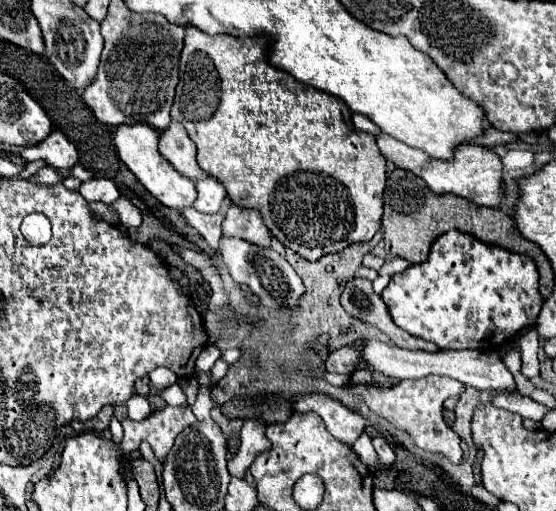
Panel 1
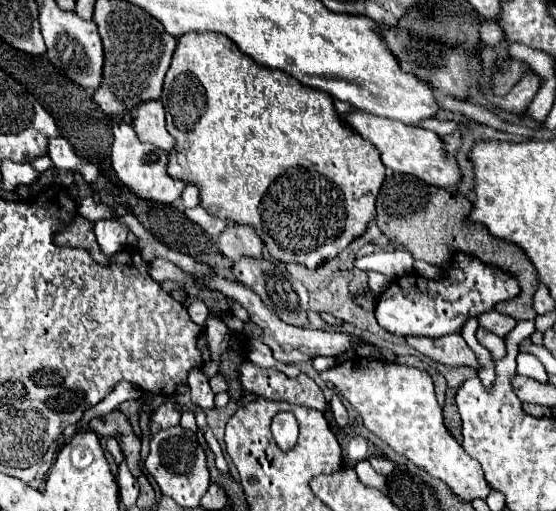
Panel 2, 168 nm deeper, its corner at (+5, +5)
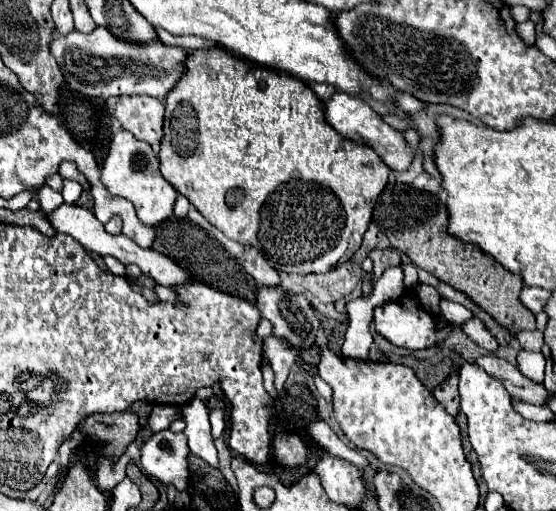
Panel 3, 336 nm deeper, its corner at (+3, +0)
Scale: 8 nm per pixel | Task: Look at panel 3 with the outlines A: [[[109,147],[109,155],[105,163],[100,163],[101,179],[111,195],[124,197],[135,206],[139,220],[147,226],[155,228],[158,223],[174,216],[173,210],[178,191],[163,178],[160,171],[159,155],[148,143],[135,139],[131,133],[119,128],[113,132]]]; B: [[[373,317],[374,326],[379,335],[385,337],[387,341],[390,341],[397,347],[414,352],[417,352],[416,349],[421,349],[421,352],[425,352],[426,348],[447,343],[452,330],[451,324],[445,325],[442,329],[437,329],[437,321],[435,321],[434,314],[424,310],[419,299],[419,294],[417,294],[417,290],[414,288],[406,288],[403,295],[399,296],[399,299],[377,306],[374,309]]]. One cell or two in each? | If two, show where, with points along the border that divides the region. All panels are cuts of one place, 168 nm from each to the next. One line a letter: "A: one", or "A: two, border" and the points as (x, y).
A: one
B: one

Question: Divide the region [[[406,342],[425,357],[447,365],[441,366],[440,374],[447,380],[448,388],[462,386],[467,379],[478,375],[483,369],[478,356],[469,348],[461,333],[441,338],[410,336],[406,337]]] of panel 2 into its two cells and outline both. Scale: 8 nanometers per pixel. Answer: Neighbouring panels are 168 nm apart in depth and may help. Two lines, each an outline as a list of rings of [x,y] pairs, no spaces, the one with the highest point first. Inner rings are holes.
[[[461,333],[449,334],[441,338],[410,336],[406,337],[406,342],[425,357],[427,356],[439,364],[470,367],[477,373],[483,369],[478,356],[469,348]]]
[[[441,366],[440,374],[447,380],[448,388],[458,388],[467,379],[478,375],[475,369],[462,366]]]

